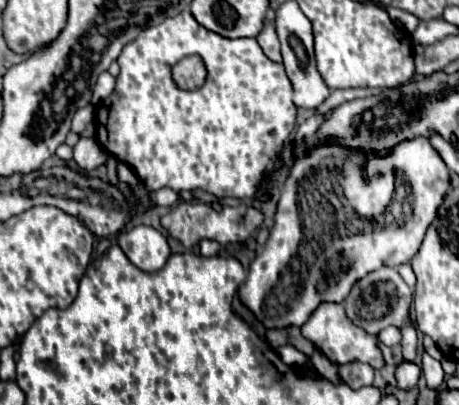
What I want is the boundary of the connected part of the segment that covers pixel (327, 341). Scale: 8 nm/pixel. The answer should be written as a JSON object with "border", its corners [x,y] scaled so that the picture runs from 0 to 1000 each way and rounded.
{"border":[[[697,751],[684,775],[675,780],[675,790],[658,805],[658,825],[680,840],[723,894],[732,899],[749,899],[749,894],[767,894],[767,889],[784,889],[784,894],[802,894],[810,909],[828,909],[837,904],[832,889],[832,869],[824,859],[824,835],[797,825],[789,810],[771,805],[749,770],[745,751]]]}

